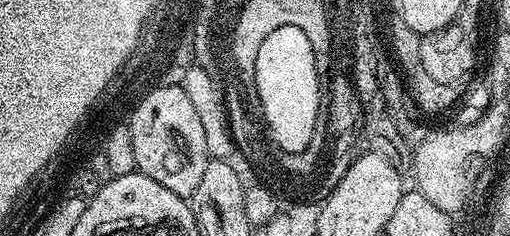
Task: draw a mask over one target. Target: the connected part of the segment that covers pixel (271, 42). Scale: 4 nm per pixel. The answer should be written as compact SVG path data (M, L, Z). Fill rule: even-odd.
M278 26L274 34L266 34L264 48L260 48L260 60L256 64L256 81L258 82L258 94L260 95L260 109L264 111L264 123L268 125L268 134L273 144L278 145L283 152L305 152L313 147L316 136L316 119L320 116L320 106L322 110L322 93L320 90L320 76L316 72L316 63L314 62L314 50L310 38L298 26Z

